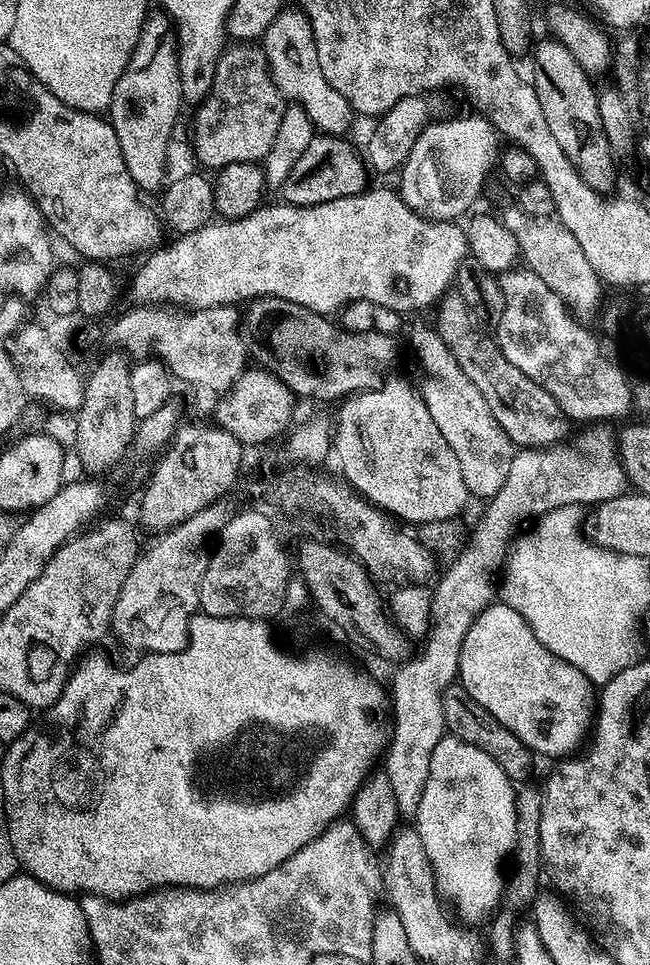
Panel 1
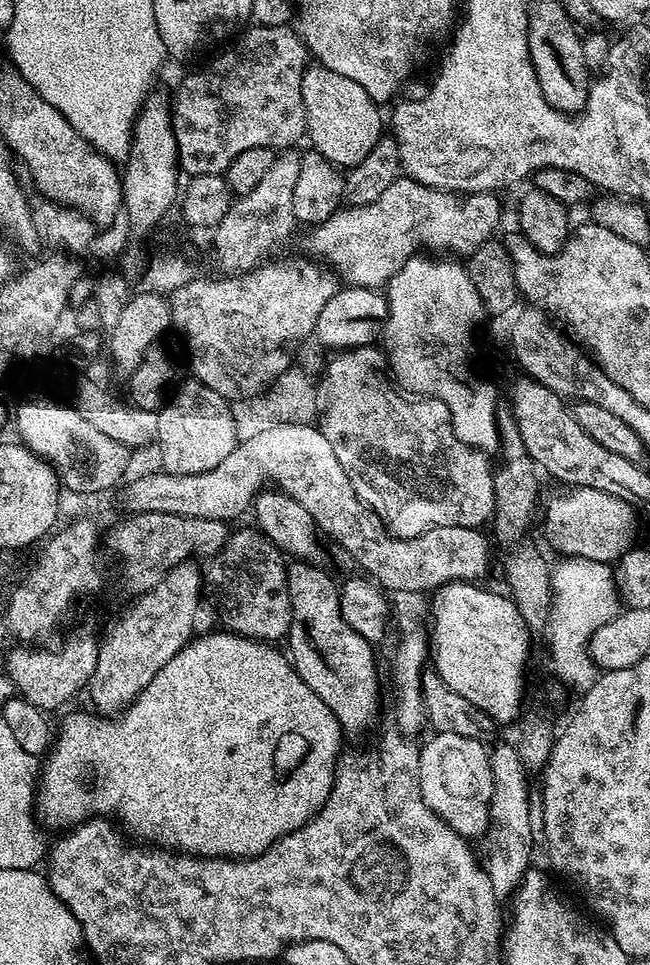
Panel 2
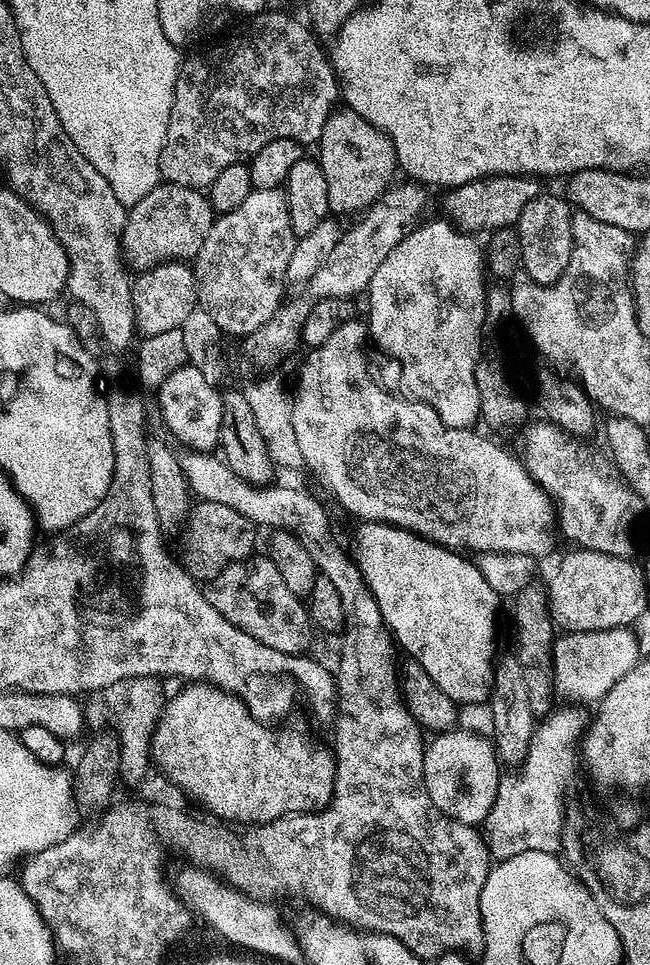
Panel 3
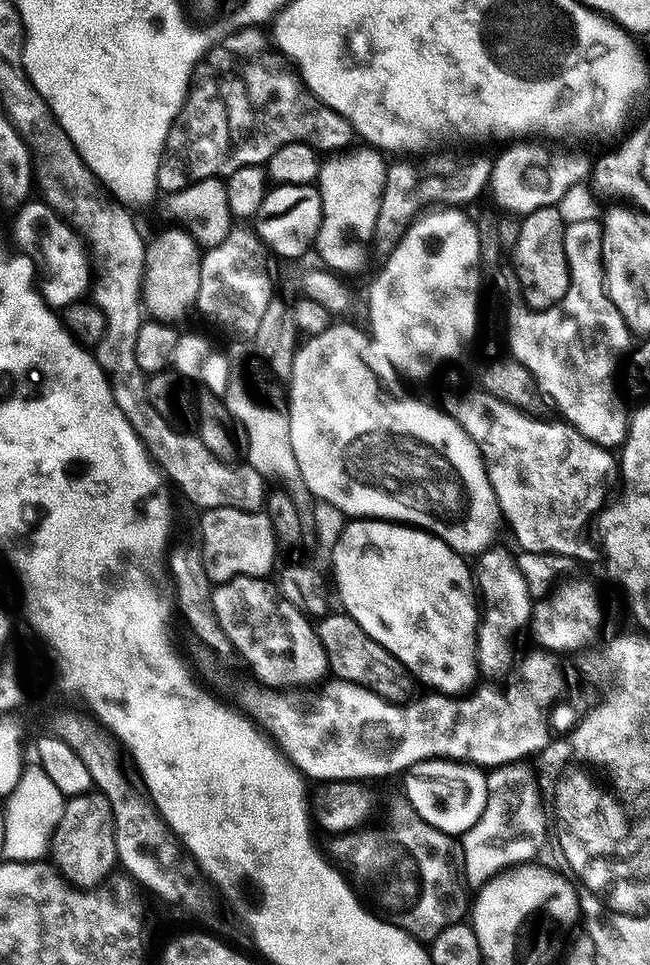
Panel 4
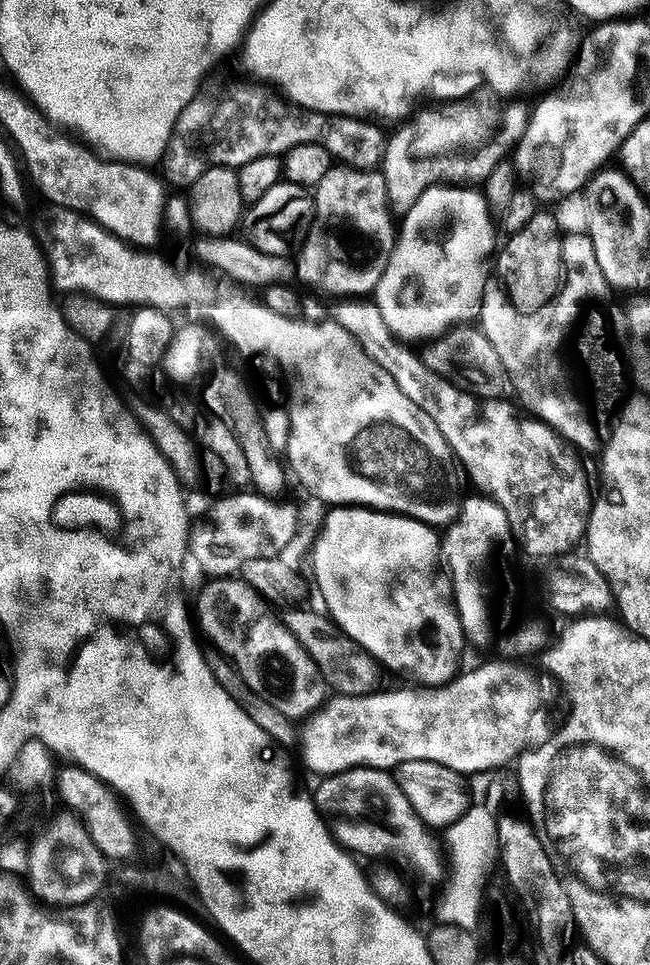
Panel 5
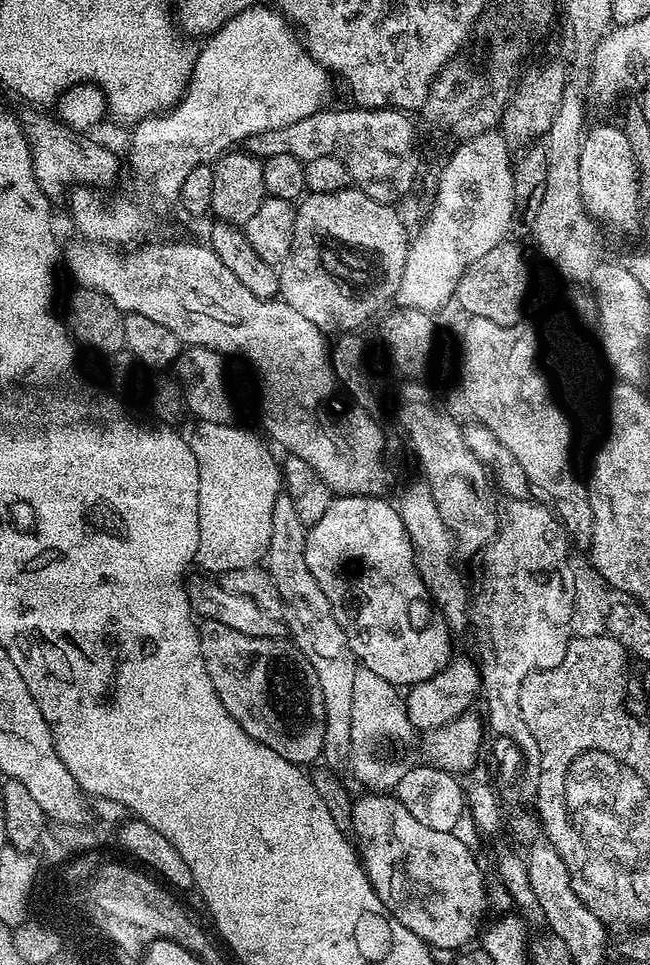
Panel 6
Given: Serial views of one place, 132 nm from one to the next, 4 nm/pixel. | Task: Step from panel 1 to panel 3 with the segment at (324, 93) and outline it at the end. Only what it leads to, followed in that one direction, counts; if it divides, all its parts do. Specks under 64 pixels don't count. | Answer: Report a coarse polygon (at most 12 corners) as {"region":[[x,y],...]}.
{"region":[[351,110],[318,141],[329,209],[360,214],[398,172],[396,147]]}

